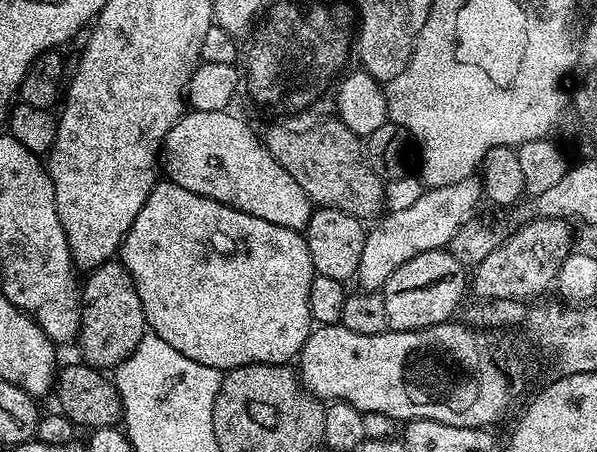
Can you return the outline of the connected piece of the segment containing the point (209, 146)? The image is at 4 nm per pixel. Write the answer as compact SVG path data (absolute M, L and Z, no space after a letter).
M189 109L176 121L164 137L162 147L162 170L168 173L167 181L258 216L258 220L303 231L314 209L312 199L302 192L298 180L274 160L261 135L255 134L238 115L230 113L227 109L210 112Z

